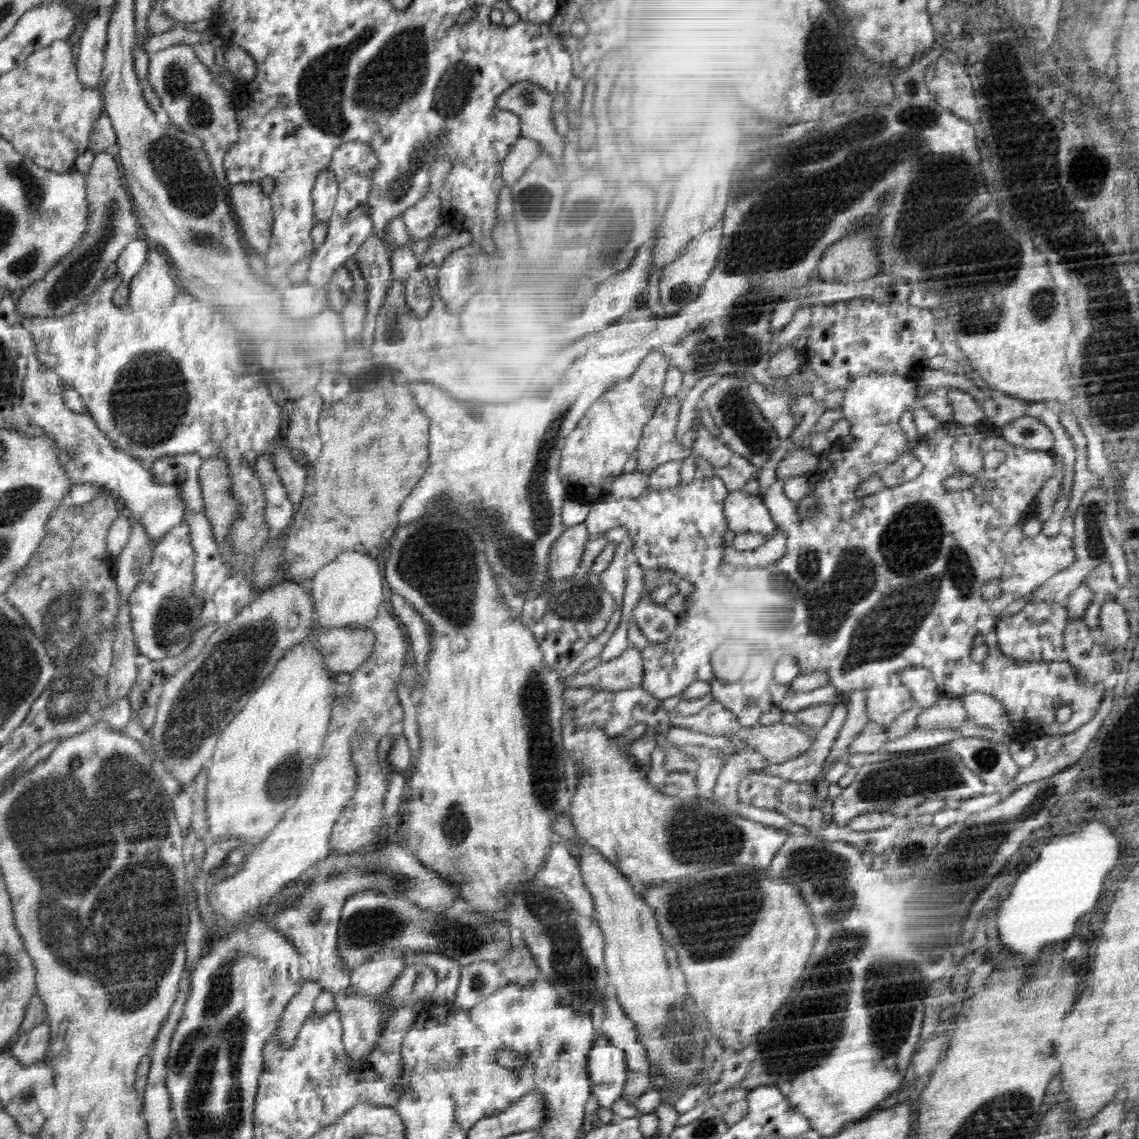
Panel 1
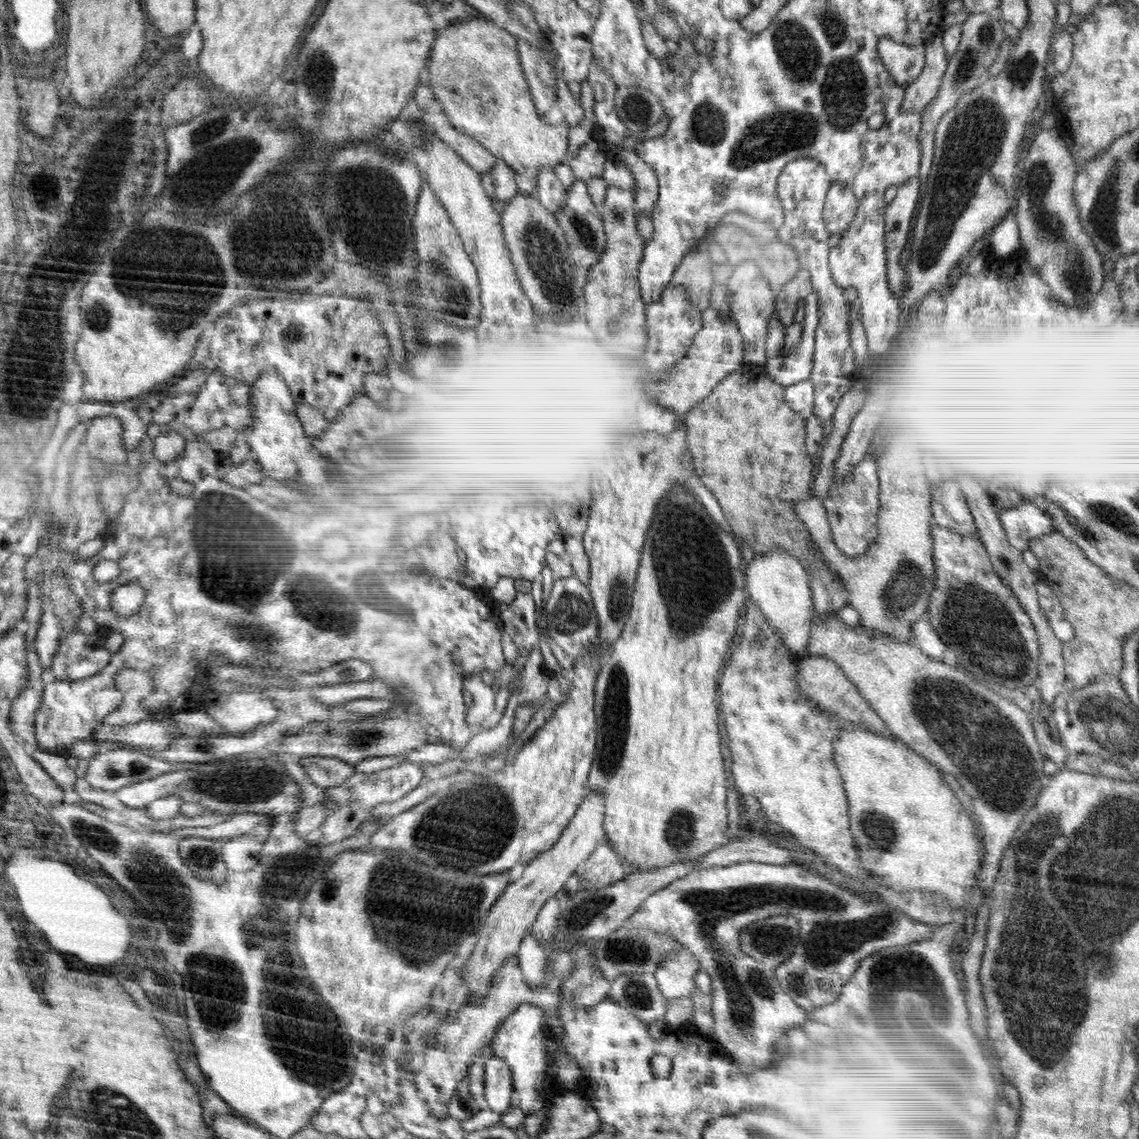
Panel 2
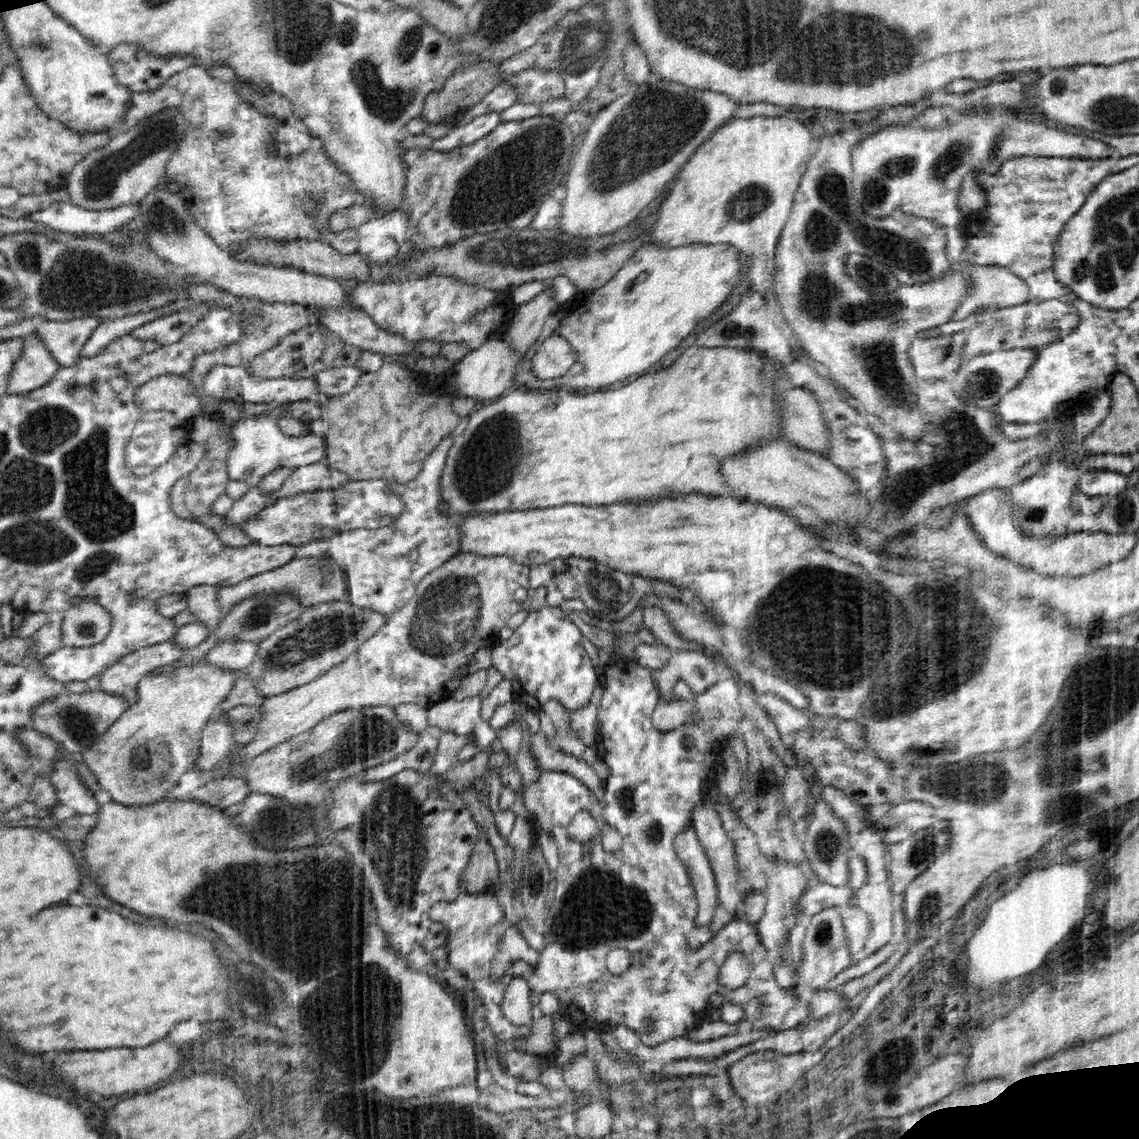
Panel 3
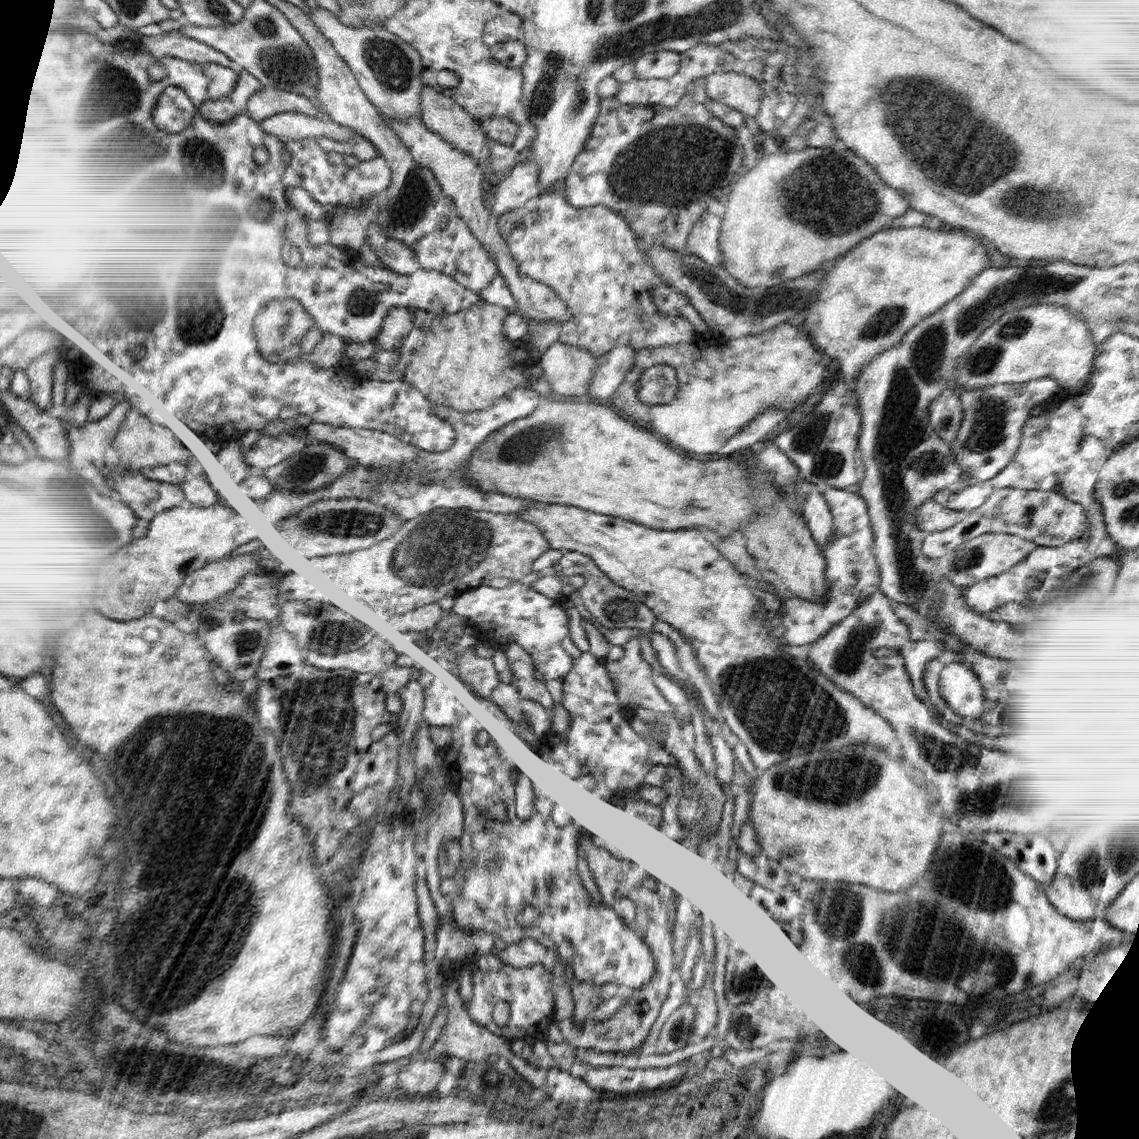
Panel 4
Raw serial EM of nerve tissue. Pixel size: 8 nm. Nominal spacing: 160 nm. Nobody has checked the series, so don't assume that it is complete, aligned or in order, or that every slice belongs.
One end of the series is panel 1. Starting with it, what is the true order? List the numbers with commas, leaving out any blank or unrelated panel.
1, 2, 3, 4

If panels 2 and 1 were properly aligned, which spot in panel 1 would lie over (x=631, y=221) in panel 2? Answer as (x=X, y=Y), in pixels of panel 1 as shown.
(x=523, y=207)

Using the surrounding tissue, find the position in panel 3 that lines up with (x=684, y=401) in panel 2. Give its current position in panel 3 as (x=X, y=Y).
(x=376, y=494)

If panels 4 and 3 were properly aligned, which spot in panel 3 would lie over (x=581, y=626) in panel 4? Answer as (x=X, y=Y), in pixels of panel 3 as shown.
(x=593, y=638)

